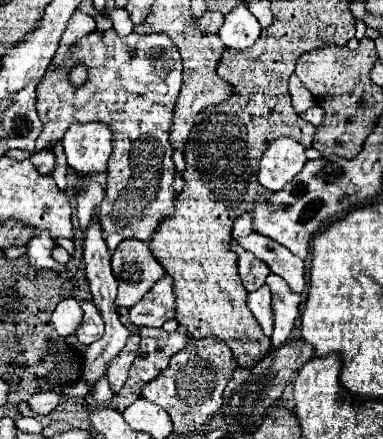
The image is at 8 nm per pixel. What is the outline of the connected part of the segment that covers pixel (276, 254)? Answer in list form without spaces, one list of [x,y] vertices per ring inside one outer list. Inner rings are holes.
[[[259,233],[239,237],[237,243],[243,249],[251,251],[261,261],[265,261],[275,275],[279,275],[287,281],[291,291],[303,293],[303,289],[305,289],[305,261],[303,259],[299,259],[283,245],[275,243],[273,239],[267,239],[265,235],[259,235]]]

